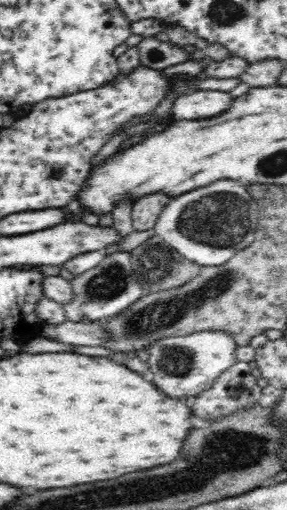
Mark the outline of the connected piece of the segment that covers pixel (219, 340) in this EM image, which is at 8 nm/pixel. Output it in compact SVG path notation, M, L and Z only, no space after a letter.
M202 331L190 333L188 336L166 337L151 344L145 356L150 364L150 372L154 374L154 384L170 396L170 398L184 398L184 396L198 396L204 392L214 380L236 362L234 348L237 344L226 332Z

